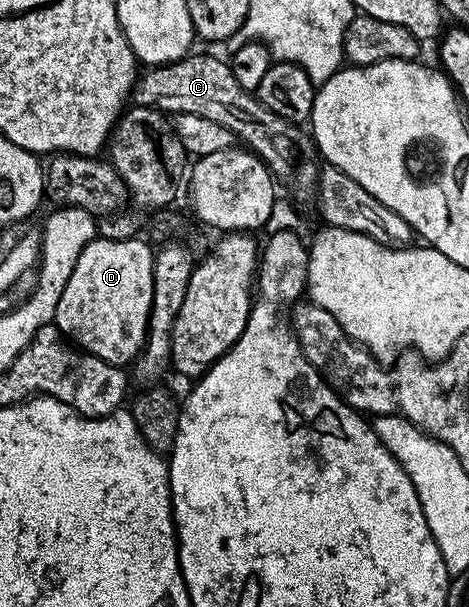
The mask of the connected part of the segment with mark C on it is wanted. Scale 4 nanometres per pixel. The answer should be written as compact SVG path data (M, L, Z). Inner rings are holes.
M190 52L180 62L146 69L133 87L134 106L159 110L166 116L190 114L215 120L230 130L238 143L244 144L289 189L288 197L294 203L312 203L317 196L317 178L321 174L317 143L300 125L275 116L250 91L235 80L228 61L213 54Z

